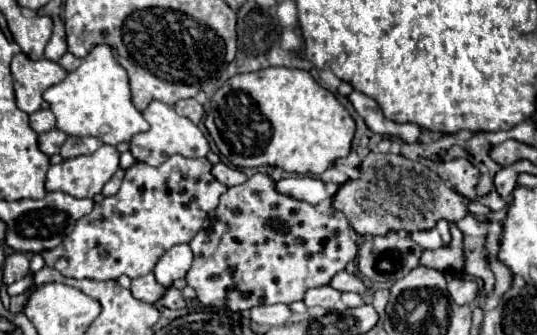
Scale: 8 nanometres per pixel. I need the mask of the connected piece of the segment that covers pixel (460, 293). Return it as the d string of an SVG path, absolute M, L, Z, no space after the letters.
M449 276L447 278L447 290L451 294L451 298L457 302L457 304L469 304L477 298L477 284L473 280L467 280L467 278L457 278L457 276Z

